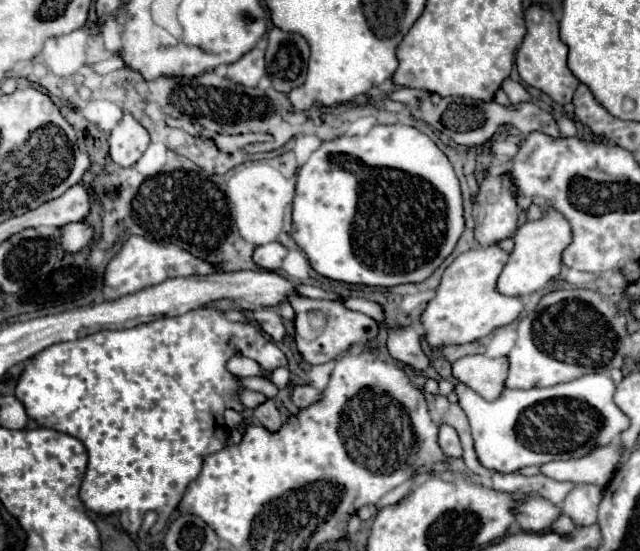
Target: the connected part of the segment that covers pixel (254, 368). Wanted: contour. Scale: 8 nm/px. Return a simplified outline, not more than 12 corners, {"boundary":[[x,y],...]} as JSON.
{"boundary":[[232,357],[228,371],[236,377],[262,375],[260,365],[248,357]]}

